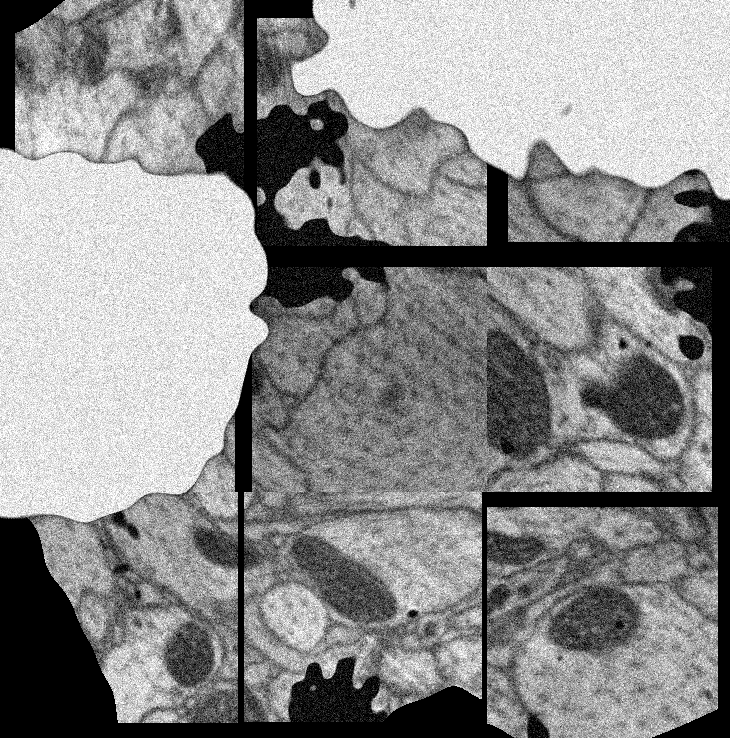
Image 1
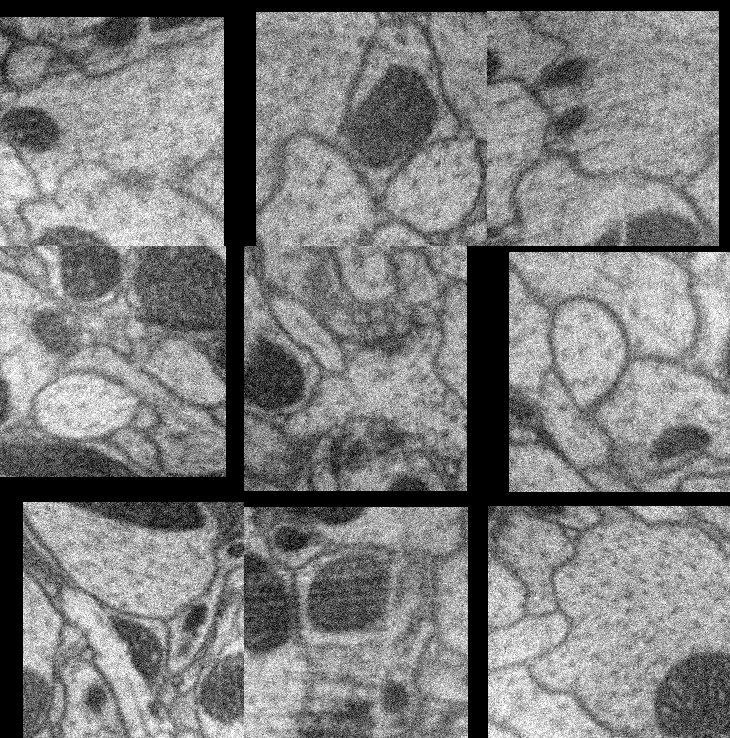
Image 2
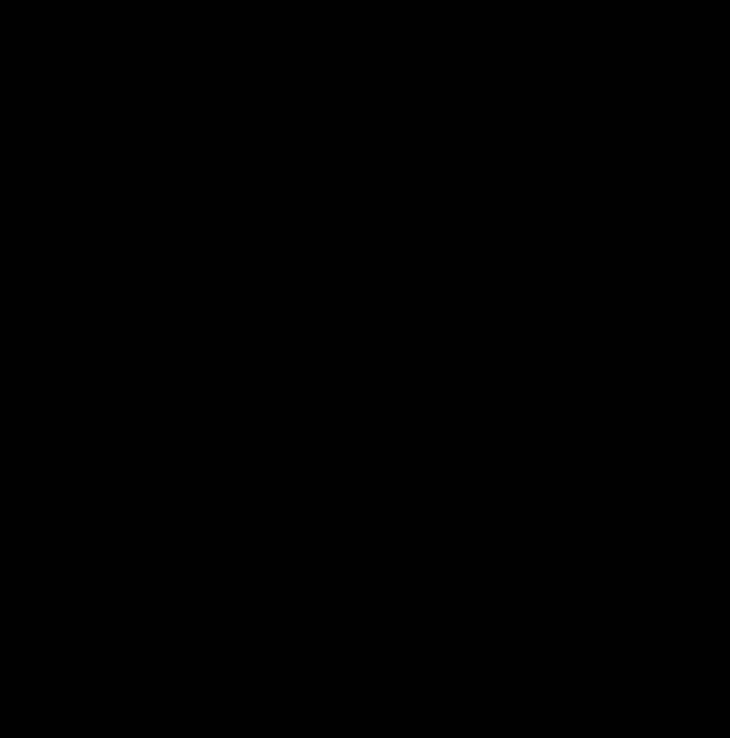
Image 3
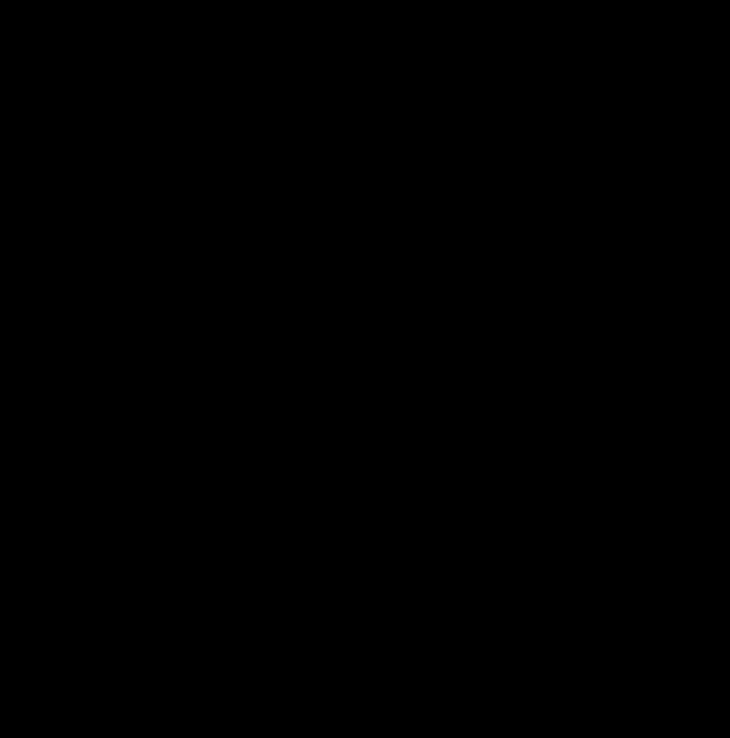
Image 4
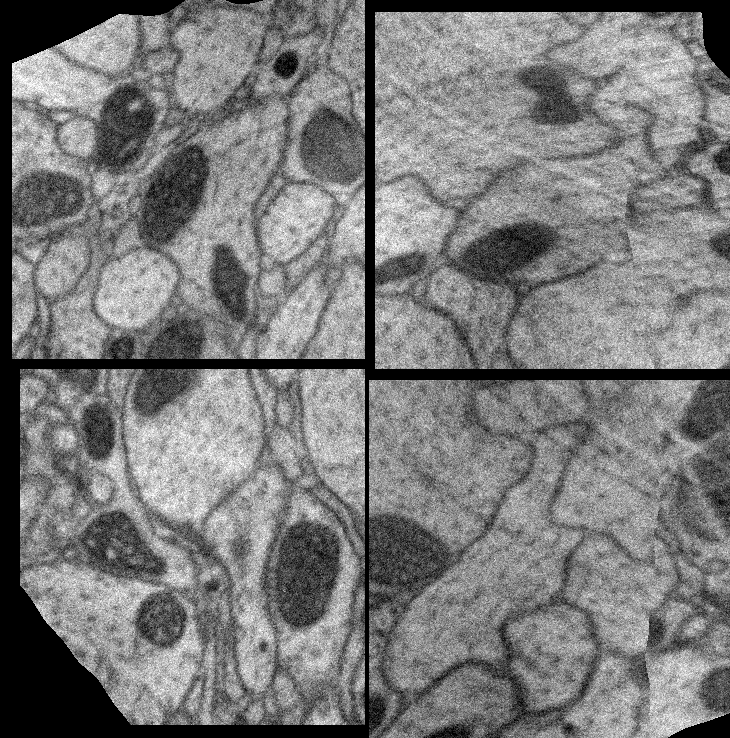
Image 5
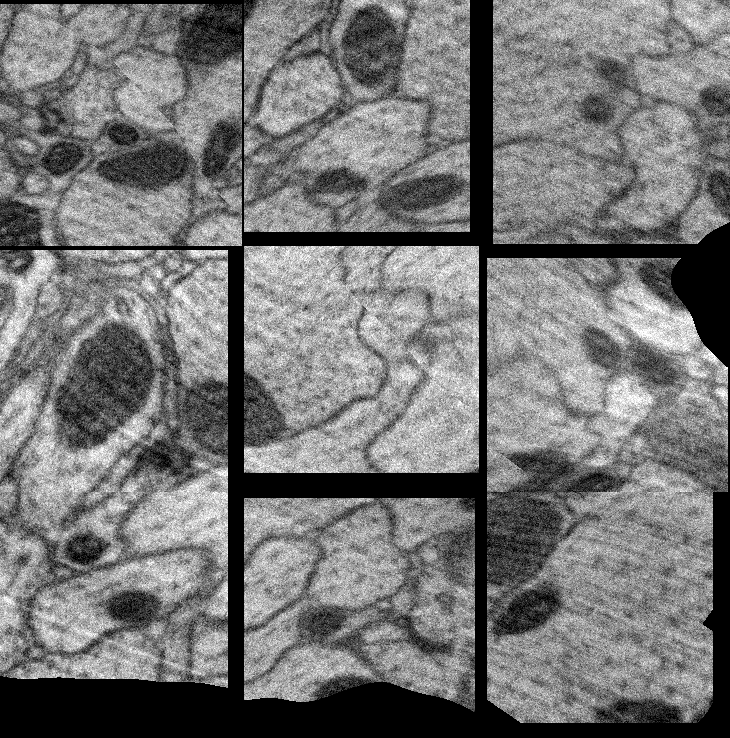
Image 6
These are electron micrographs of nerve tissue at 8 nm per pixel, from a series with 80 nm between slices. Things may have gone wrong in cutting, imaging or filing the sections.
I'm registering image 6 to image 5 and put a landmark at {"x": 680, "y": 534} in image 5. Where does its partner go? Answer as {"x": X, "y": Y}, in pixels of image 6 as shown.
{"x": 436, "y": 564}

